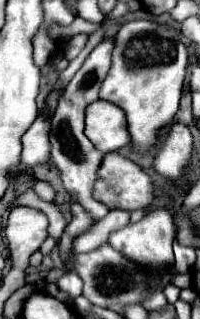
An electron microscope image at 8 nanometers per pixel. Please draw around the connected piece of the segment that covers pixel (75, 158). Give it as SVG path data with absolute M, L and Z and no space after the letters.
M114 37L112 39L104 39L88 55L88 59L80 67L80 71L74 75L74 77L80 77L80 81L74 79L64 89L64 95L62 95L62 99L58 103L58 111L56 111L54 119L52 119L52 131L50 131L50 145L52 145L50 157L54 161L54 165L56 165L56 169L60 171L62 183L68 189L68 193L72 195L72 199L78 201L84 207L84 211L94 221L100 221L102 217L106 217L110 209L104 203L96 201L94 195L92 195L92 187L96 183L96 171L98 171L104 155L84 135L84 109L86 109L88 103L92 103L92 101L98 99L100 83L104 81L104 77L108 75L110 65L112 65L112 49L114 49Z

